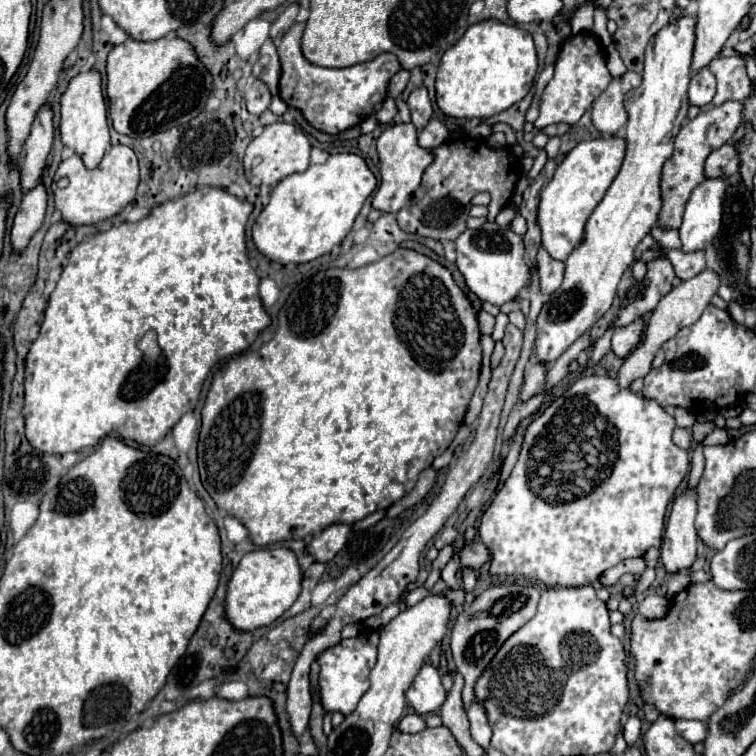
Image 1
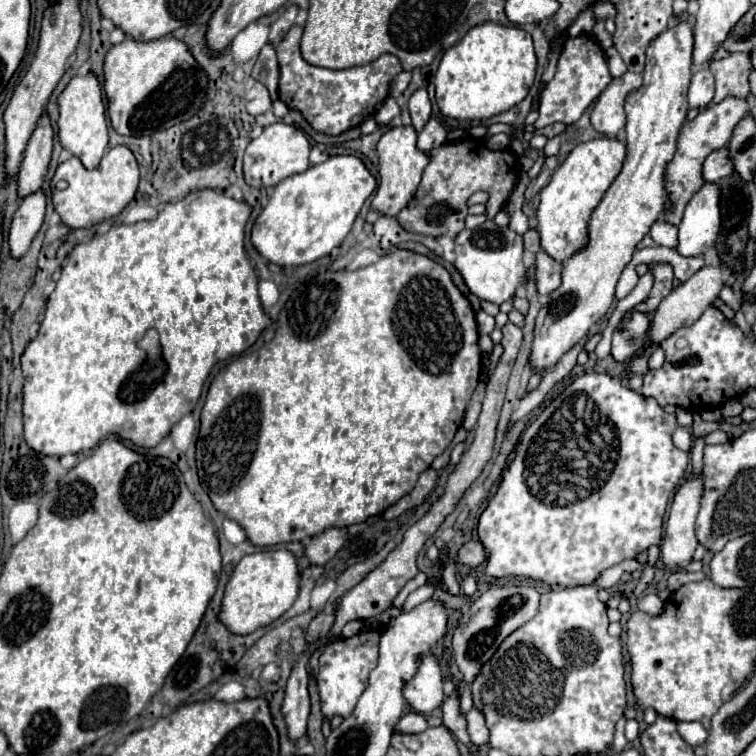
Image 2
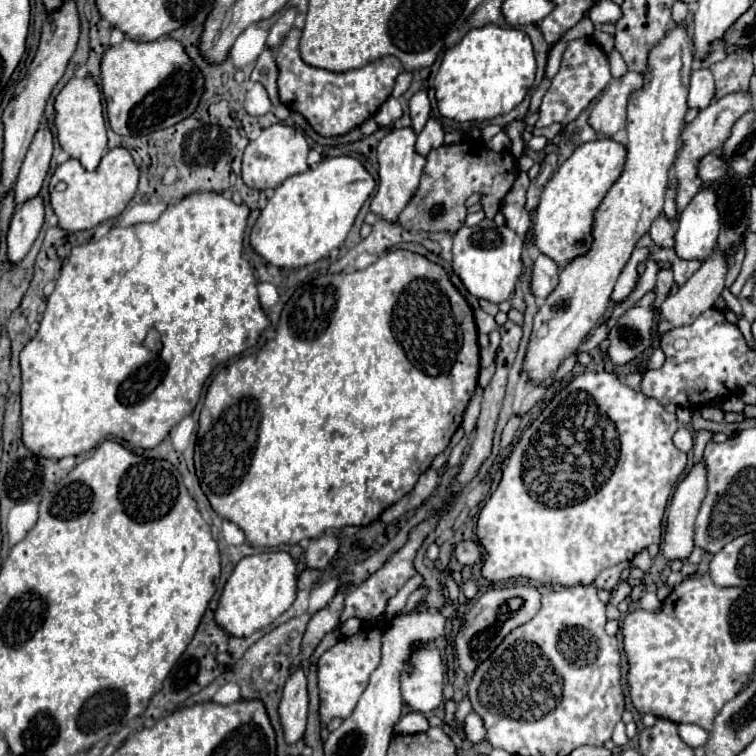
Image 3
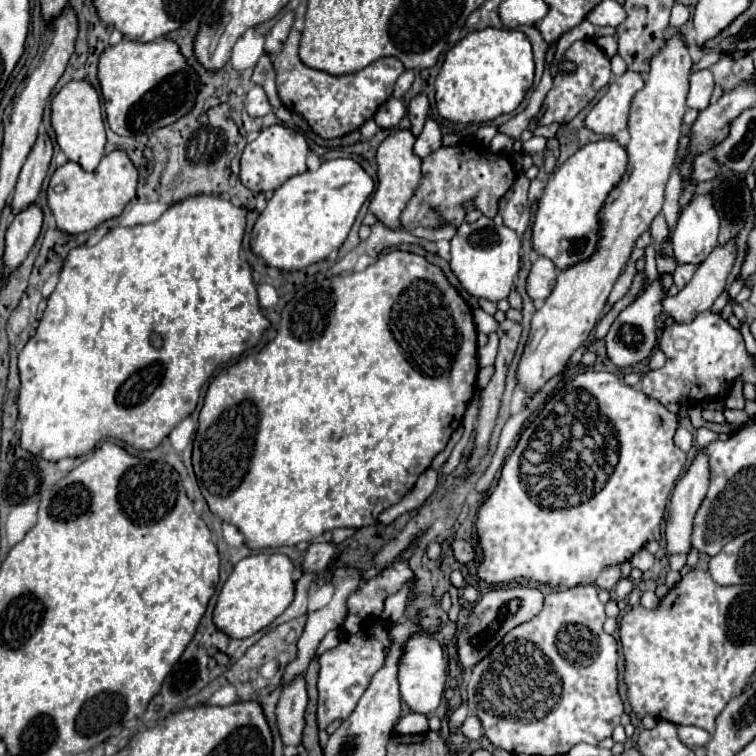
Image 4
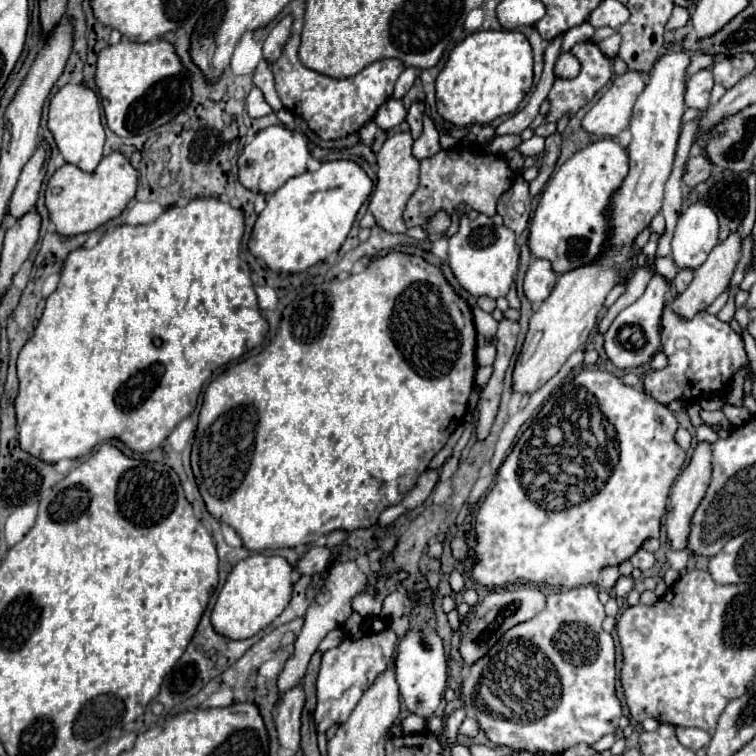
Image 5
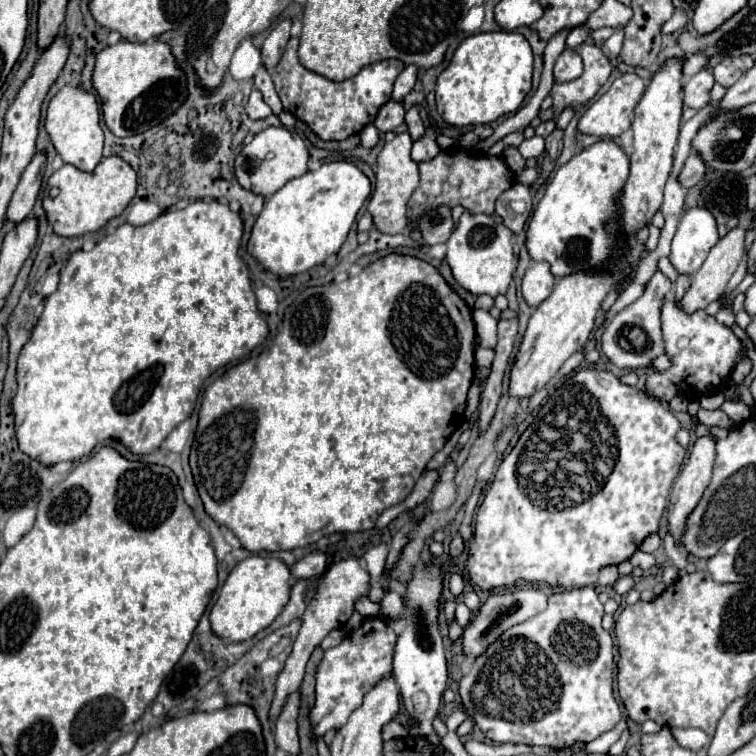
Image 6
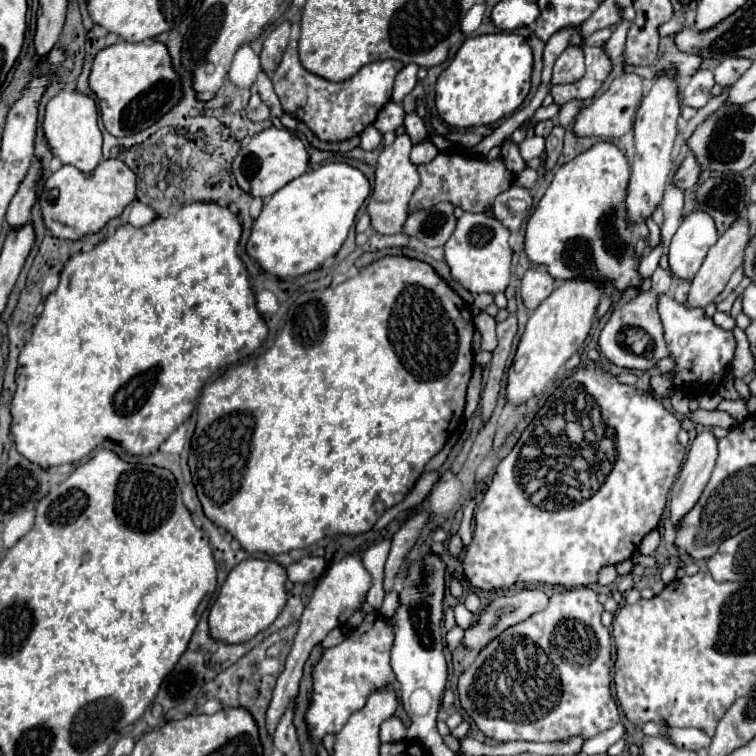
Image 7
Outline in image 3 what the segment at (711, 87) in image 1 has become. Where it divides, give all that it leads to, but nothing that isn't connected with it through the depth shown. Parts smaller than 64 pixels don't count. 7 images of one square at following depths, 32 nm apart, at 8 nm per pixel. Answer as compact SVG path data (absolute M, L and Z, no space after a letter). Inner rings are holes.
M700 68L692 72L690 80L690 94L688 94L688 108L702 110L710 104L714 96L714 78L708 68Z

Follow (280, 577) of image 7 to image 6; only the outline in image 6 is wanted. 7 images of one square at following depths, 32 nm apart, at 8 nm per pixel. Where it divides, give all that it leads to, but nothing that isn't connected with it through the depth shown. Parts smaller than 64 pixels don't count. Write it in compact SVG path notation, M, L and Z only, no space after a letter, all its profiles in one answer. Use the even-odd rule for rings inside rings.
M250 556L236 564L228 574L216 604L210 610L210 626L218 638L242 642L268 628L274 618L284 610L290 596L288 566L278 558Z

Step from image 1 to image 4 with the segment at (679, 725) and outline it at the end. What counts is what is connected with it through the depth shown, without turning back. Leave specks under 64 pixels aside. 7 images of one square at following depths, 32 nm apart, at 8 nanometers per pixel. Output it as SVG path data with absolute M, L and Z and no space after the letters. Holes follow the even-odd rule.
M678 726L678 738L682 740L684 746L688 746L692 750L698 750L700 746L708 744L710 734L702 728L696 728L696 726Z

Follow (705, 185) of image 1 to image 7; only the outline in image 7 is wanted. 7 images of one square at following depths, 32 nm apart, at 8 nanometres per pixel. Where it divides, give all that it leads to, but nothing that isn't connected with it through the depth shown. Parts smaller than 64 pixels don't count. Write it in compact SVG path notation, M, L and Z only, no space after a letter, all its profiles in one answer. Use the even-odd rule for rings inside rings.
M696 210L688 214L676 230L668 250L668 264L674 278L692 280L708 248L716 244L716 240L718 232L714 220L706 212Z

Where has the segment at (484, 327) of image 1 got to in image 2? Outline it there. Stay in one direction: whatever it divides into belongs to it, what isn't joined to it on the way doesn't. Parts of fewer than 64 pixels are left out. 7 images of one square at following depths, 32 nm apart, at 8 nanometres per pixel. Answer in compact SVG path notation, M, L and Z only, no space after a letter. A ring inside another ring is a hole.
M484 310L476 312L476 322L478 322L478 332L480 334L490 334L494 330L494 318L486 314Z

